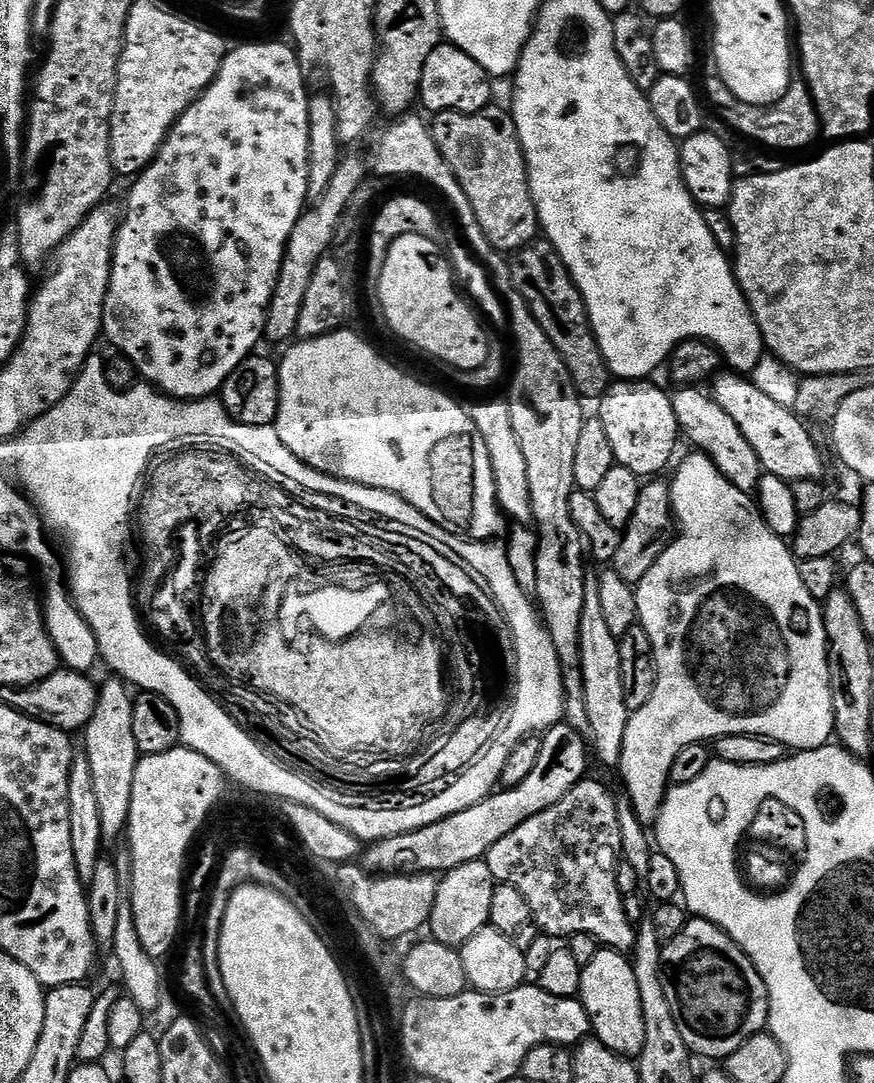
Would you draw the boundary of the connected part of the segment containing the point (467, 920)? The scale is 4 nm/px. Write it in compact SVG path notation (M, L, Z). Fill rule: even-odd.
M487 859L466 862L466 866L443 873L436 885L434 910L426 925L427 931L432 931L429 932L431 939L460 950L479 931L489 927L490 901L494 898L497 883Z

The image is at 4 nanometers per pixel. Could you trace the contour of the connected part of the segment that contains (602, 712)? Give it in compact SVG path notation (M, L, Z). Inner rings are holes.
M585 579L586 602L582 606L582 674L584 675L584 697L586 698L586 714L590 714L590 748L606 767L615 769L622 754L622 738L626 738L629 711L626 698L622 694L622 662L620 661L620 642L610 629L606 627L606 617L602 614L602 605L598 598L596 580Z

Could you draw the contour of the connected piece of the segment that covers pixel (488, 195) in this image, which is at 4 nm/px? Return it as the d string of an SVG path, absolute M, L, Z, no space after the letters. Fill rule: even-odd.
M489 106L477 112L437 112L431 117L430 127L442 158L462 186L478 218L478 226L482 226L497 252L511 254L533 243L541 227L512 113L496 107Z

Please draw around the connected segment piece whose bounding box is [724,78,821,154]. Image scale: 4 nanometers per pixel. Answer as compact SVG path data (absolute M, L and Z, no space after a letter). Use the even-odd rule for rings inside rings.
M802 78L793 79L777 104L770 104L767 108L755 108L752 104L733 103L733 108L724 112L724 120L736 132L741 132L748 140L757 140L757 145L777 153L796 152L799 148L808 148L815 142L816 136L821 135L820 119L812 101L808 84Z

